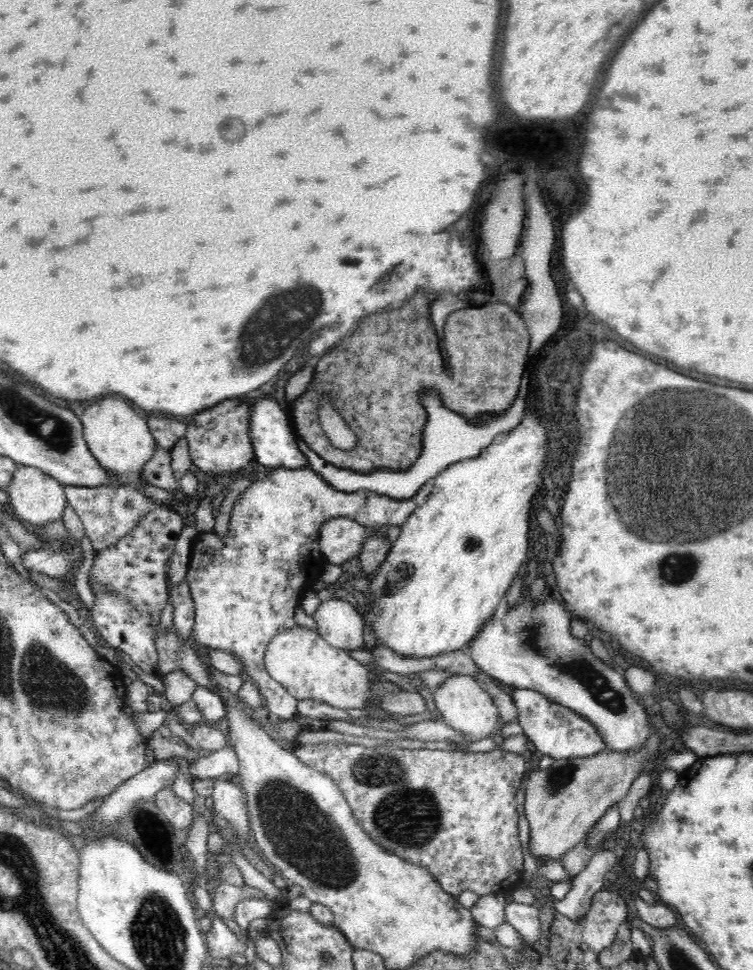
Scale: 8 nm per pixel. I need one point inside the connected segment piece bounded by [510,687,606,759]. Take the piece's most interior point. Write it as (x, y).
(558, 731)

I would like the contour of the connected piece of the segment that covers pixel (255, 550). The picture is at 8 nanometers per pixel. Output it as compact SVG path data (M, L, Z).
M310 467L306 468L294 468L290 470L289 468L276 468L276 470L271 470L267 473L261 473L257 476L258 479L250 480L250 486L244 490L244 494L238 498L238 502L234 504L232 508L232 514L229 519L228 532L224 536L218 535L214 528L210 531L197 532L196 539L192 542L192 554L190 554L190 564L188 566L187 578L188 587L190 587L190 595L192 595L192 601L194 601L195 606L195 625L193 628L194 640L198 646L202 648L211 648L212 650L227 650L233 653L243 664L243 672L245 677L250 678L255 681L257 687L259 688L259 693L266 703L266 710L270 714L272 719L292 719L296 711L296 704L298 704L298 699L294 698L280 683L276 682L270 674L268 674L266 666L264 666L264 652L267 650L269 640L272 640L276 634L280 632L286 632L290 628L296 626L296 608L299 606L304 594L311 590L312 584L320 581L320 576L323 568L328 564L324 554L320 550L320 527L327 520L345 516L346 518L351 518L355 520L358 524L366 526L369 529L382 528L382 526L402 526L403 522L416 510L419 506L422 506L428 497L432 488L434 488L434 481L430 480L418 490L412 498L408 499L393 499L382 494L372 494L368 490L358 490L358 492L344 492L341 490L336 490L336 487L330 485L326 482L326 479L322 478L320 474L312 470Z

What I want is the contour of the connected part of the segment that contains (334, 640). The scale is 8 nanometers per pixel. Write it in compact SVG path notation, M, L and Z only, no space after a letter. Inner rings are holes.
M335 597L321 602L313 618L316 632L334 648L345 651L363 648L362 620L348 601Z

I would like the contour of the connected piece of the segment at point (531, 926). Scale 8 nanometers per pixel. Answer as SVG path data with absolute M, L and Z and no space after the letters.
M516 901L505 906L506 923L521 934L523 939L534 942L542 931L540 927L540 911L534 905Z

